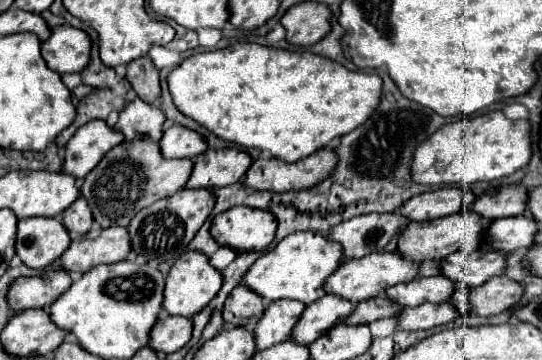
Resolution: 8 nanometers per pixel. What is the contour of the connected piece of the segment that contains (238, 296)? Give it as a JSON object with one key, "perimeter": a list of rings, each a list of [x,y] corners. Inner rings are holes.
{"perimeter":[[[241,283],[227,297],[225,309],[223,309],[223,319],[227,325],[249,327],[261,319],[263,311],[265,311],[263,297]]]}

